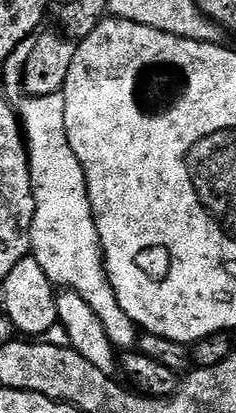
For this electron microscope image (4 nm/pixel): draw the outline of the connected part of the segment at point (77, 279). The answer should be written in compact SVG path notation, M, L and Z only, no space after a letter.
M62 92L48 96L27 96L17 104L17 115L23 130L23 139L27 149L27 169L31 172L31 193L35 199L35 213L31 223L31 252L41 270L51 283L68 292L76 292L88 303L93 314L100 318L123 316L117 302L117 294L107 277L103 266L103 247L99 244L99 235L95 219L91 213L91 203L87 197L87 179L73 146L65 134L65 98Z

